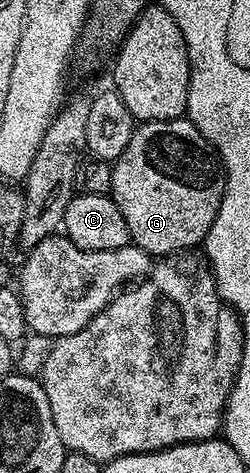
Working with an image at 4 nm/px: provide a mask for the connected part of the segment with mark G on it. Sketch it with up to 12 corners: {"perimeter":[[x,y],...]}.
{"perimeter":[[188,117],[141,122],[113,203],[151,256],[204,243],[225,168]]}

